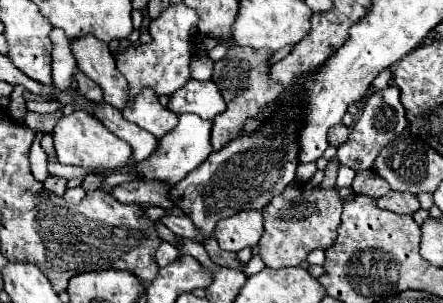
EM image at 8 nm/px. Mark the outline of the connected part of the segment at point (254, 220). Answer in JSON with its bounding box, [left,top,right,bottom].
[213,211,263,251]

